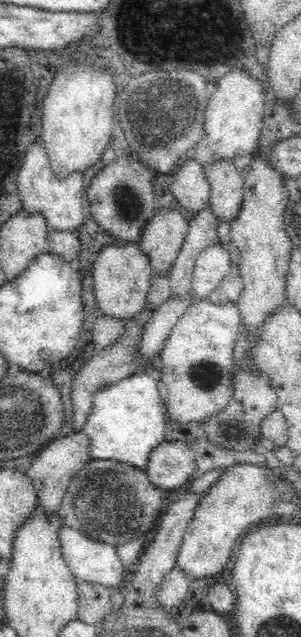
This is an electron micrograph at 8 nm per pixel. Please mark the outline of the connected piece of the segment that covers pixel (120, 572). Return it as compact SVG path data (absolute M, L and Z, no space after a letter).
M59 524L58 538L60 541L60 552L68 570L77 582L87 583L91 586L105 586L111 590L124 586L130 571L127 571L117 555L116 548L104 545L101 542L86 538L81 532L72 530L63 524Z

